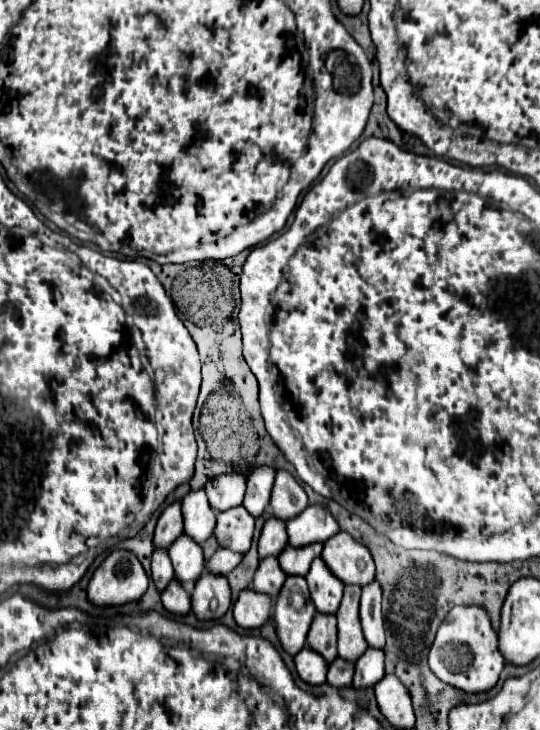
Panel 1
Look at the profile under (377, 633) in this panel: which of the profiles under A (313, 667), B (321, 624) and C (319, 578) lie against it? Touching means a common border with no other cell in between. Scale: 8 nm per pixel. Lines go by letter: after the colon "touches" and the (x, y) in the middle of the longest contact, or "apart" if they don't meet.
A: apart
B: apart
C: apart

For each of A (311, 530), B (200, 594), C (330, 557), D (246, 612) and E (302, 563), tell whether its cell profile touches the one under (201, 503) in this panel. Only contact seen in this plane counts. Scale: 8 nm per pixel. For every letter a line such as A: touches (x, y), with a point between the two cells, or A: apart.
A: apart
B: apart
C: apart
D: apart
E: apart

